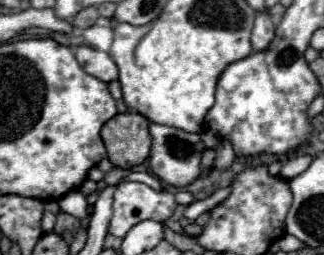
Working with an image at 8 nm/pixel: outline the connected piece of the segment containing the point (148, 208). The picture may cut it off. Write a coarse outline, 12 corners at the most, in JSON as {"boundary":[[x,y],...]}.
{"boundary":[[119,182],[109,234],[165,222],[177,202],[147,184]]}

